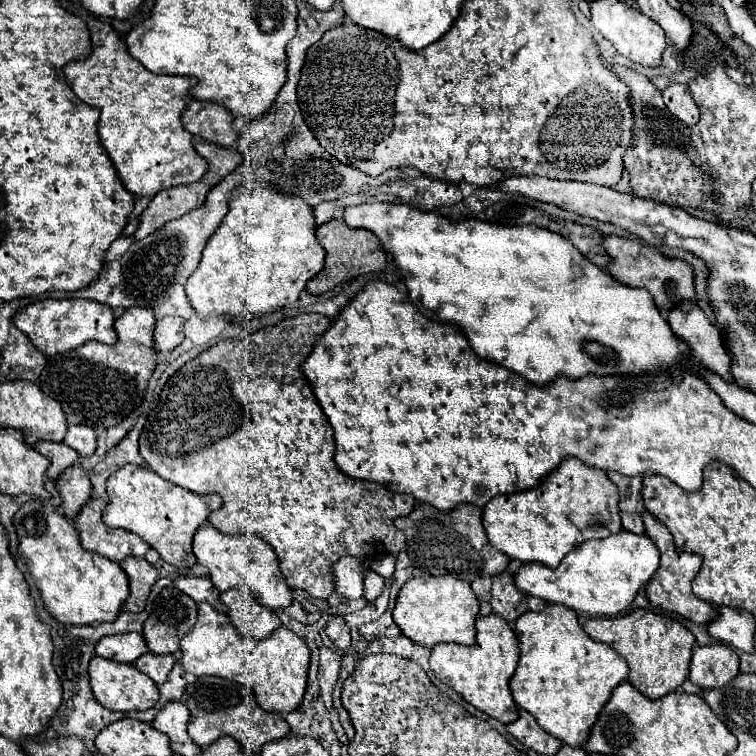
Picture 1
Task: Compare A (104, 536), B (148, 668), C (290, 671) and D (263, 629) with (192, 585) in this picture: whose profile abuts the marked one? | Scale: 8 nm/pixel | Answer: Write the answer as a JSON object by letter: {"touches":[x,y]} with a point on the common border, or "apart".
{"A":"apart","B":"apart","C":{"touches":[212,606]},"D":{"touches":[222,601]}}

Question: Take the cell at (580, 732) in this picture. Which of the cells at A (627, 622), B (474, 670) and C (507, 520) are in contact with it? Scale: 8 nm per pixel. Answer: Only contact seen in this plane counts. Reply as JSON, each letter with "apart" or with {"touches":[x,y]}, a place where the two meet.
{"A":{"touches":[610,647]},"B":{"touches":[516,666]},"C":"apart"}

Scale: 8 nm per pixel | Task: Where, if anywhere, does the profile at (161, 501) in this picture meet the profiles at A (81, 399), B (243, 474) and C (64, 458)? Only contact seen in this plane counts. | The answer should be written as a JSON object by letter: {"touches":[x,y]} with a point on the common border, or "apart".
{"A":"apart","B":{"touches":[176,484]},"C":"apart"}

